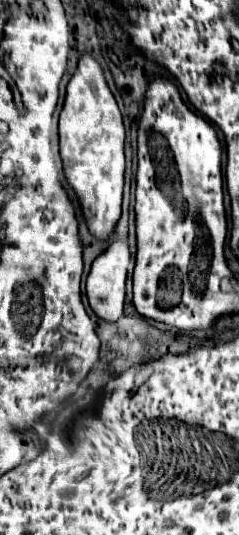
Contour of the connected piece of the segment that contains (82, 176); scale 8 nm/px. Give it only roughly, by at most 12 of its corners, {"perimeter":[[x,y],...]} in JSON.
{"perimeter":[[92,53],[60,113],[64,173],[96,239],[120,219],[122,113]]}

